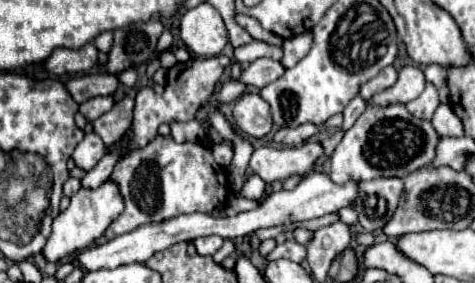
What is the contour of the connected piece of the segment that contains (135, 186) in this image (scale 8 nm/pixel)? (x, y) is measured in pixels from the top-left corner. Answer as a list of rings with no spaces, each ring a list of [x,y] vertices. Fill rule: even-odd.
[[[157,136],[145,148],[121,158],[115,164],[109,180],[119,186],[125,202],[125,210],[105,230],[109,240],[135,230],[141,224],[163,222],[179,214],[211,214],[229,194],[227,170],[215,162],[211,148],[199,142],[177,144],[171,136]]]

